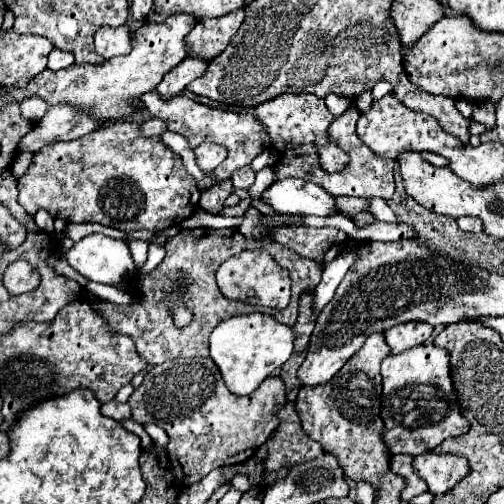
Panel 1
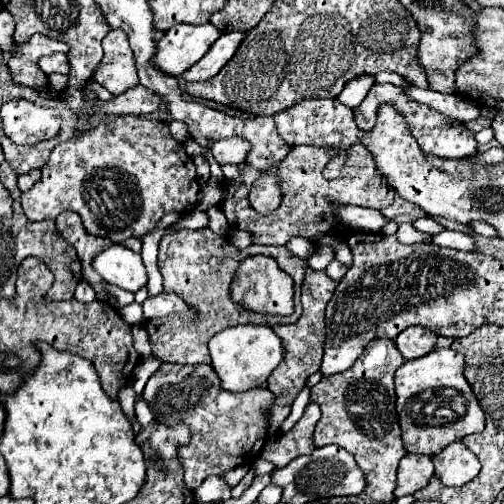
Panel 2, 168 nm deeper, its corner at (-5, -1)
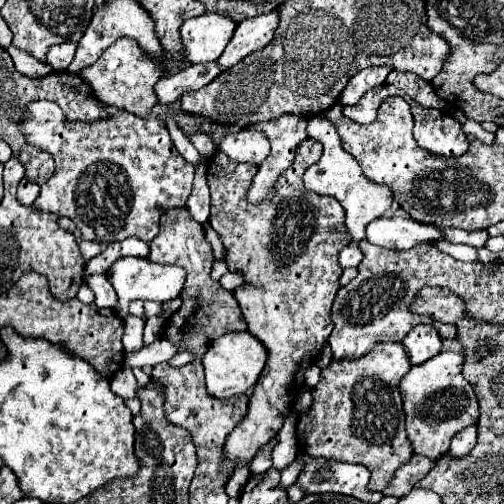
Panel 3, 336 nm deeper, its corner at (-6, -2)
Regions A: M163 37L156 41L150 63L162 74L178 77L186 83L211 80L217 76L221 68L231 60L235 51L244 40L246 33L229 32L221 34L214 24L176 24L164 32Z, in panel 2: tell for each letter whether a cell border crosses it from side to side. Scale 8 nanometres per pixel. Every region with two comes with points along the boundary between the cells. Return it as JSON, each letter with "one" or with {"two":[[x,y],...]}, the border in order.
{"A":{"two":[[222,35],[199,59],[179,74]]}}

